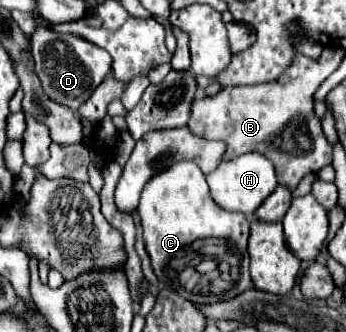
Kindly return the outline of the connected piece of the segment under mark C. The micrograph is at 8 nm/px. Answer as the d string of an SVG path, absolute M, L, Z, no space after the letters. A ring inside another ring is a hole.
M179 161L171 169L155 175L145 185L137 211L143 225L145 249L161 287L171 289L197 305L229 301L251 287L247 253L249 221L243 213L225 211L211 199L205 175L193 161ZM209 237L227 243L227 259L221 261L211 257L211 251L205 251L205 245L197 243L199 239ZM237 263L239 267L225 267Z

